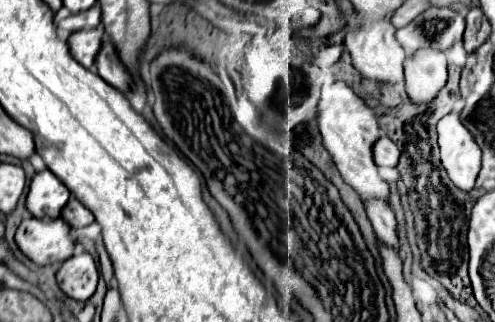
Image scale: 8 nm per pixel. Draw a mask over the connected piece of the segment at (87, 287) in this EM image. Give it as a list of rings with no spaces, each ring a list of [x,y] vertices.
[[[90,254],[70,256],[56,272],[58,288],[74,300],[88,300],[98,284],[98,268]]]

